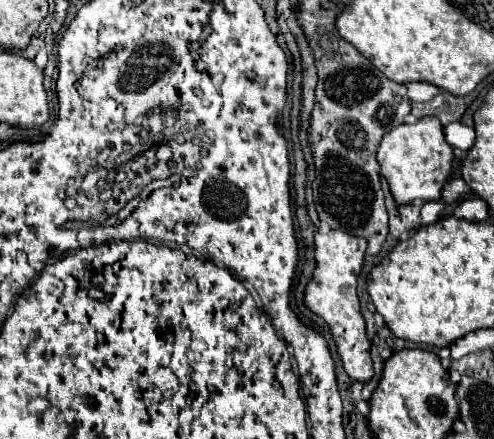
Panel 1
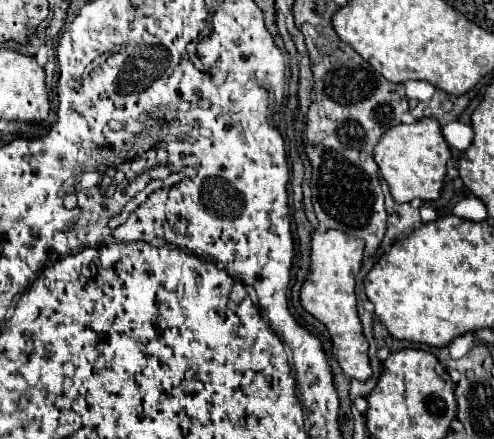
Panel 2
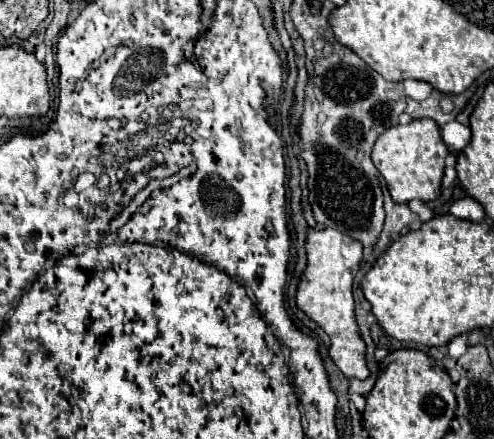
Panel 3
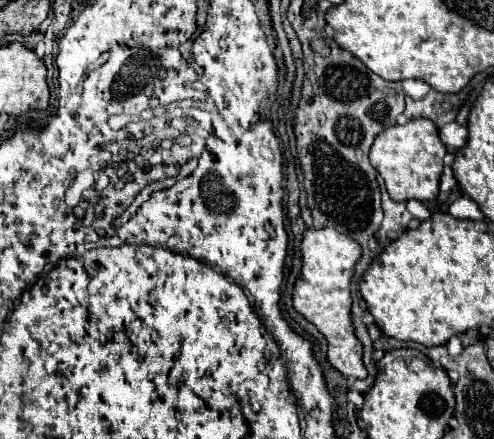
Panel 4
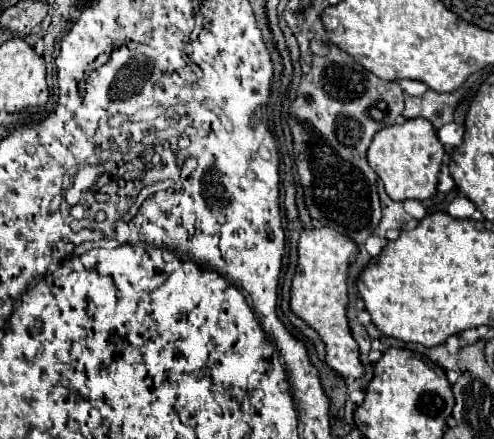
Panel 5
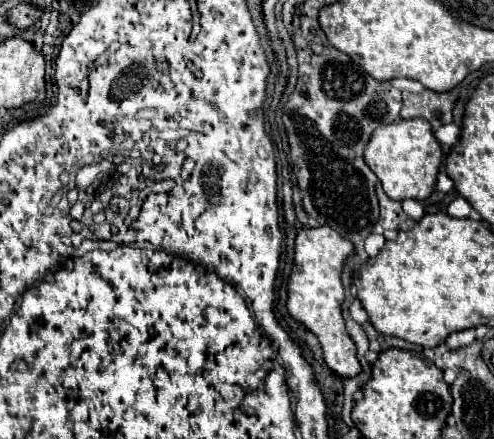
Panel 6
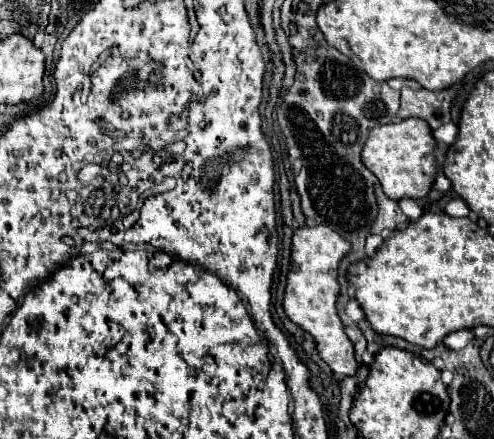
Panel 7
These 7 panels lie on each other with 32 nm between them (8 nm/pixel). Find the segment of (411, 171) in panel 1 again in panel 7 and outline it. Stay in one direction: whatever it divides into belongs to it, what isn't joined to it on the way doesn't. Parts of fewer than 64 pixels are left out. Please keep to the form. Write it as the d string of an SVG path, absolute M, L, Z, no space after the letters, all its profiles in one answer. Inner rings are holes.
M416 118L392 122L388 126L378 126L370 132L364 144L362 162L380 180L382 190L388 198L418 200L428 196L436 178L436 140L428 124Z

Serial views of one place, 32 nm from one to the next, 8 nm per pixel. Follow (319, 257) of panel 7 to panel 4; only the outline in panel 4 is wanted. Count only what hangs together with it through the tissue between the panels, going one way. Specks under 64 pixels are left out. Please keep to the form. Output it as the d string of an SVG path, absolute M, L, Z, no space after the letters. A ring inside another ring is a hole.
M308 228L302 240L302 272L294 286L294 308L310 320L328 338L328 360L346 378L366 378L368 372L362 362L362 342L356 336L352 322L350 280L356 262L362 256L360 244L334 228Z

